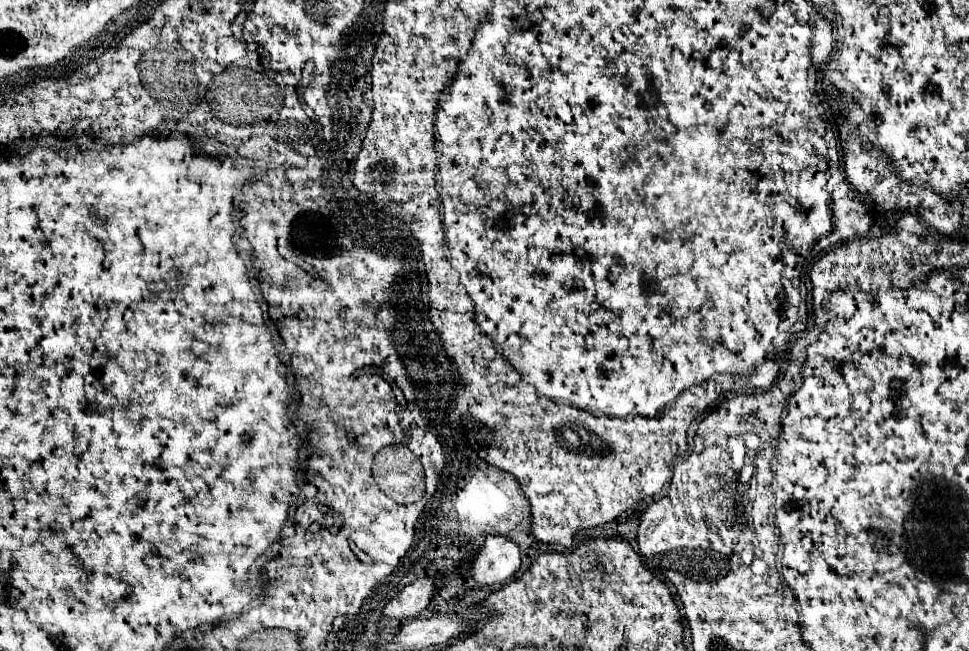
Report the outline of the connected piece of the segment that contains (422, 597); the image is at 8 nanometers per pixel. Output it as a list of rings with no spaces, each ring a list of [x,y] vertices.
[[[430,578],[416,580],[416,582],[408,584],[400,594],[396,594],[386,604],[382,614],[386,618],[398,618],[398,620],[414,618],[430,604],[432,594],[434,594],[434,584],[432,584]]]

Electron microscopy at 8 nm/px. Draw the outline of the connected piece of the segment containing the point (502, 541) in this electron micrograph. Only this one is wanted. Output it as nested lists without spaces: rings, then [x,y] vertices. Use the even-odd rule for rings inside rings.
[[[488,536],[472,560],[470,574],[478,584],[492,586],[510,578],[520,568],[520,548],[504,536]]]

